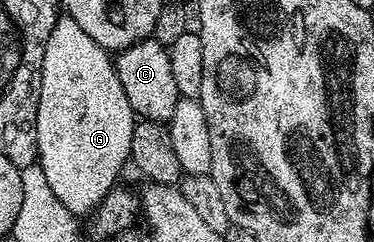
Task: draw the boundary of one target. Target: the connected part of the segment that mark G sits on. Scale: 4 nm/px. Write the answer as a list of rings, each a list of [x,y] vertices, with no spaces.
[[[60,16],[55,19],[55,27],[48,38],[44,52],[43,75],[37,104],[37,163],[44,169],[49,186],[56,192],[63,190],[115,189],[120,181],[119,173],[123,165],[128,165],[131,157],[131,141],[137,116],[121,88],[121,80],[115,71],[112,55],[102,50],[90,36],[82,30],[77,20]]]

